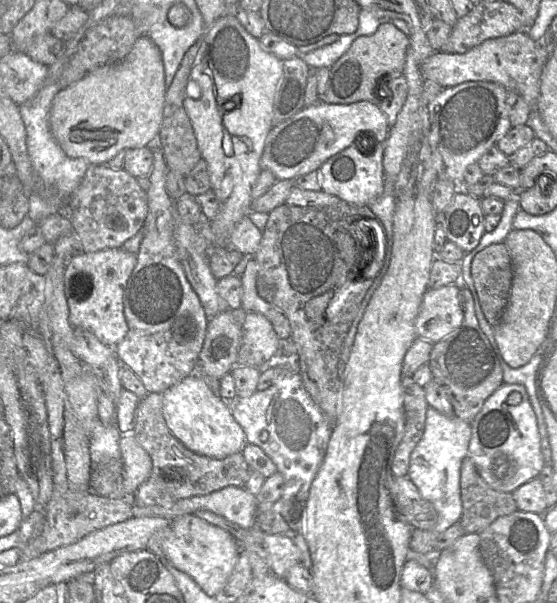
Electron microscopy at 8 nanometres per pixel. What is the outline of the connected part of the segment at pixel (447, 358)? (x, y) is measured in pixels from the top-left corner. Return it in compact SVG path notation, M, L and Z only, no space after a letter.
M461 287L462 324L450 335L434 343L429 366L432 378L444 389L455 416L471 423L485 400L503 384L503 371L489 339L482 331L475 313L472 293Z

